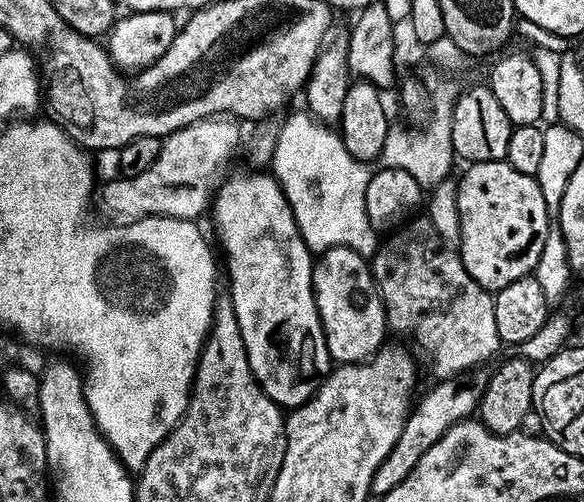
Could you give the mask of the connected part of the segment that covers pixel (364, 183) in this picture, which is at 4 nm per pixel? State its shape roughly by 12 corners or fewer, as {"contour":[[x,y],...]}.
{"contour":[[307,111],[275,135],[271,173],[311,253],[371,259],[375,173]]}

